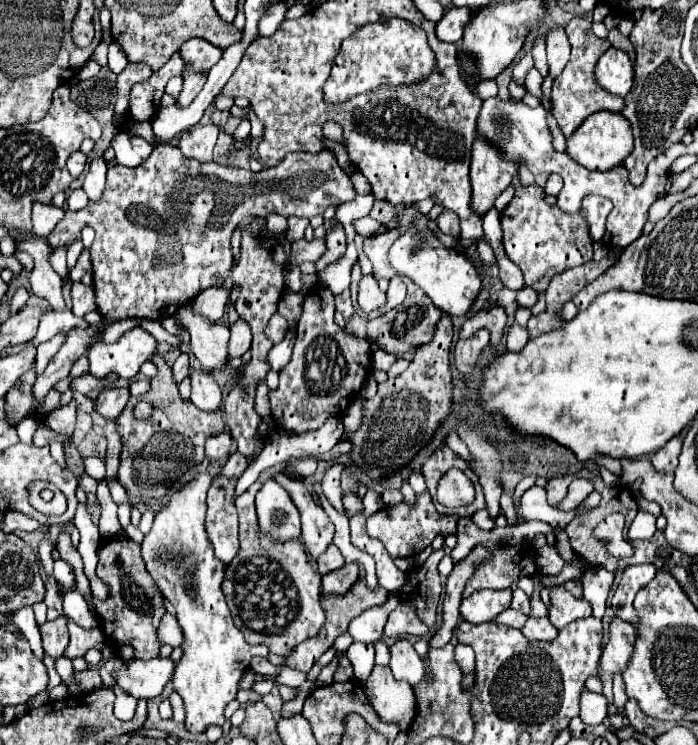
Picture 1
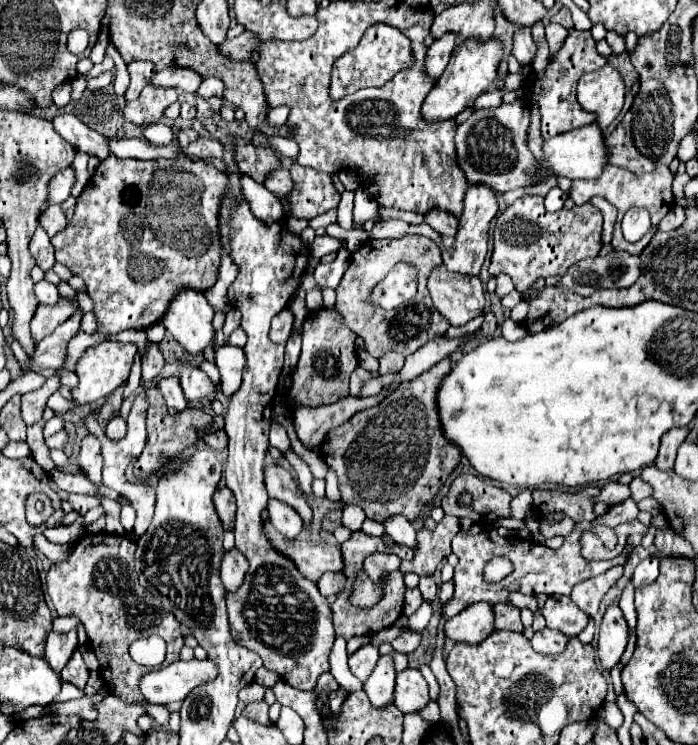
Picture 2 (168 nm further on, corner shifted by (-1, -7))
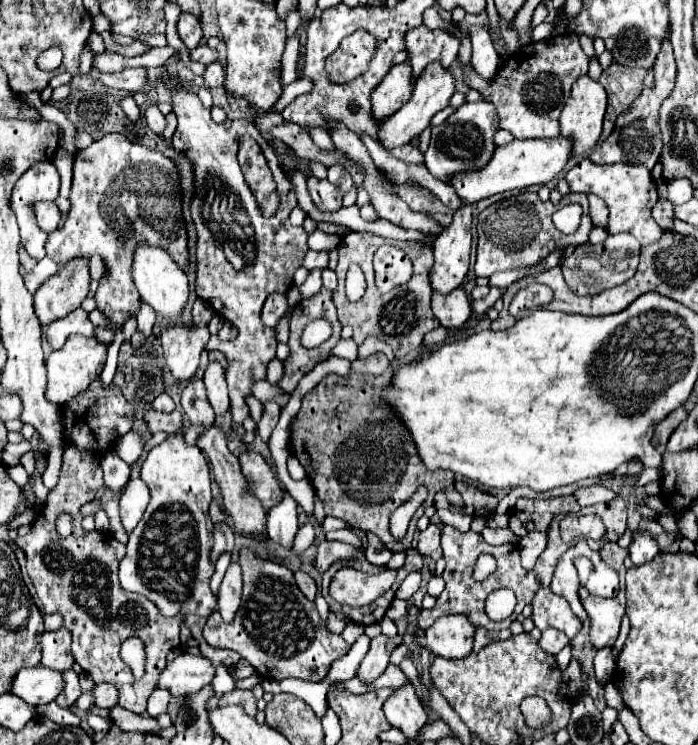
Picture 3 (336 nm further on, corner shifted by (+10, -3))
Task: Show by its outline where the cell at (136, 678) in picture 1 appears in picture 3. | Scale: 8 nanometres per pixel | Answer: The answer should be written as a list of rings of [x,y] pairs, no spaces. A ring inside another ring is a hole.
[[[184,652],[164,668],[158,686],[172,690],[172,696],[190,696],[212,684],[212,678],[214,666],[208,658]]]

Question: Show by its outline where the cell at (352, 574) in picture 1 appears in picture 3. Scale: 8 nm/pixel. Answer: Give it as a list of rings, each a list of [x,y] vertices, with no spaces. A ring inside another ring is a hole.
[[[298,570],[298,572],[294,572],[294,580],[296,580],[296,586],[302,590],[302,594],[308,600],[314,600],[314,596],[316,596],[316,582],[314,582],[314,578],[304,574],[302,570]]]

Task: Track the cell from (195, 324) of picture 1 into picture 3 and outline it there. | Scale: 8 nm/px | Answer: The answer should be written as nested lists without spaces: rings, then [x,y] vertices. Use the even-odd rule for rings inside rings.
[[[138,244],[134,248],[134,256],[132,256],[132,278],[134,284],[140,292],[140,296],[162,316],[168,316],[170,320],[176,320],[182,316],[184,306],[188,302],[188,278],[186,274],[178,268],[178,264],[172,260],[172,256],[168,252],[164,252],[162,248],[152,248],[148,244]]]

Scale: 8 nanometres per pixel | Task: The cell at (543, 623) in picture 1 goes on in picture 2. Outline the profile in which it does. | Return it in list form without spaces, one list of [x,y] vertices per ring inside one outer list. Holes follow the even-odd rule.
[[[543,628],[533,634],[531,646],[539,654],[559,654],[559,652],[563,652],[567,640],[569,638],[563,636],[561,632],[551,632],[549,628]]]

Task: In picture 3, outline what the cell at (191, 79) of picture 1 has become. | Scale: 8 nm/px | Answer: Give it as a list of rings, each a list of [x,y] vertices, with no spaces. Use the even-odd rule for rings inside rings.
[[[212,62],[210,66],[206,66],[204,72],[204,84],[208,84],[210,88],[218,88],[224,82],[224,68],[220,62]]]

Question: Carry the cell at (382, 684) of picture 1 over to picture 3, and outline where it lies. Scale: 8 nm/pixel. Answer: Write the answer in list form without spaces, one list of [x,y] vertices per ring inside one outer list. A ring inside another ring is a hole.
[[[376,636],[372,638],[370,642],[370,650],[368,654],[364,656],[364,660],[360,662],[360,668],[358,668],[358,676],[364,680],[364,682],[372,682],[376,680],[390,664],[390,654],[392,650],[398,646],[398,642],[402,642],[400,636],[396,638],[386,638],[386,636]]]

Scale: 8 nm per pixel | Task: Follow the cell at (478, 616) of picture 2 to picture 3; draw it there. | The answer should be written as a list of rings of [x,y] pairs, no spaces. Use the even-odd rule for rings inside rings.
[[[444,616],[424,632],[422,646],[434,656],[458,660],[472,652],[474,628],[464,620],[464,616]]]

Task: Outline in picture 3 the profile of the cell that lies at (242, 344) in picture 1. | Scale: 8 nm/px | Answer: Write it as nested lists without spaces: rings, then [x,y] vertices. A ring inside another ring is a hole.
[[[210,362],[204,372],[204,384],[208,390],[208,400],[216,416],[224,416],[230,410],[228,388],[224,380],[224,368],[218,362]]]

